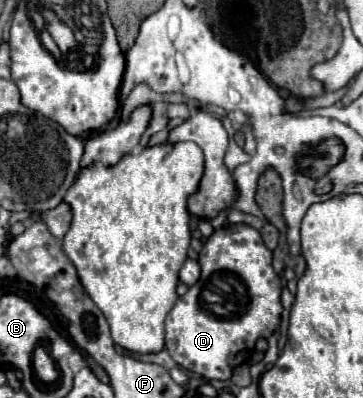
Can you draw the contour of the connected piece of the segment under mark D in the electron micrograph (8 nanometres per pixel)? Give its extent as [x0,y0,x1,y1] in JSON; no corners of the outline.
[165,224,283,382]

